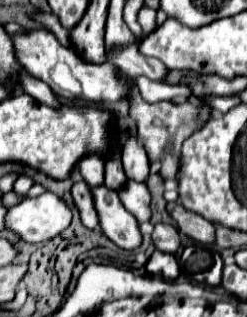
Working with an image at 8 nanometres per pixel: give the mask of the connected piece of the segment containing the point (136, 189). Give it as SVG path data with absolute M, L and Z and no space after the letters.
M127 179L127 183L123 187L117 189L121 203L125 205L127 211L131 211L139 223L149 221L151 217L151 193L147 189L147 183L139 183L135 179Z

